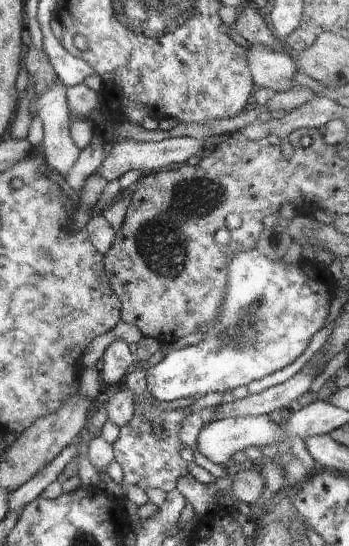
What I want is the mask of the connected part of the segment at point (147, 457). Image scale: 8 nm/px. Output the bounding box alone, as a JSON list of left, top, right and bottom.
[113,368,191,493]

